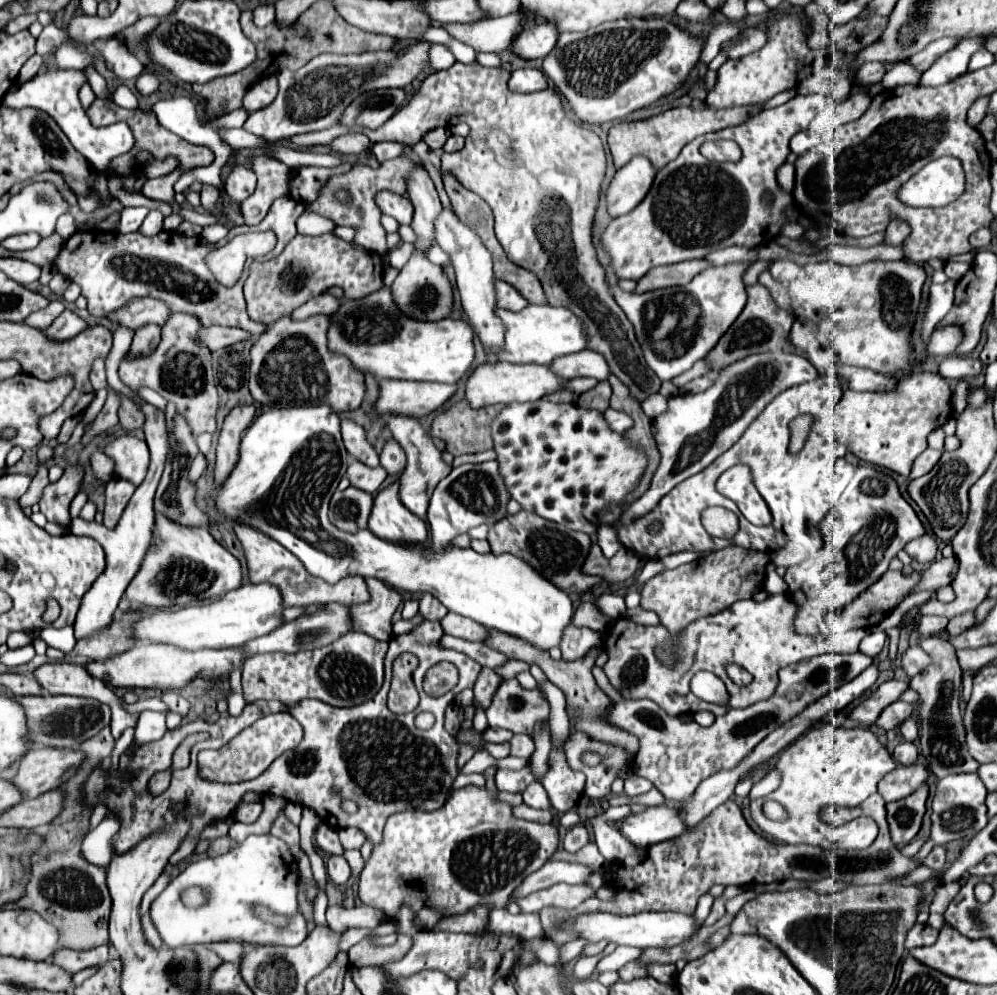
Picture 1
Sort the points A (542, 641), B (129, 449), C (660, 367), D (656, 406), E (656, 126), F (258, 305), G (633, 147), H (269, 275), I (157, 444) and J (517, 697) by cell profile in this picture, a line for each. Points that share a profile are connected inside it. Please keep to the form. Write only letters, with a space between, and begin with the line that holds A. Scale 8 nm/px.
A
B
C
D
E G
F H
I
J

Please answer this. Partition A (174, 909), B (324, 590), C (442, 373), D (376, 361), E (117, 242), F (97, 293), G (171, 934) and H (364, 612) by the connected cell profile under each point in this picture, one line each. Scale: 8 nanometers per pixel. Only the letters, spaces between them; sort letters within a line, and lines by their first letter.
A G
B
C D
E F
H

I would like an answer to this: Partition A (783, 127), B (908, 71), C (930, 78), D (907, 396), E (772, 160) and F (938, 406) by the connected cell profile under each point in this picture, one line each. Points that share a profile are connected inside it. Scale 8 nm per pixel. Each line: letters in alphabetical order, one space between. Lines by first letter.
A E
B
C
D F

